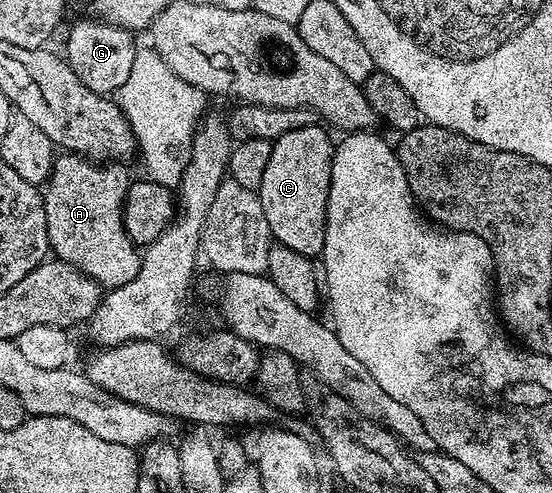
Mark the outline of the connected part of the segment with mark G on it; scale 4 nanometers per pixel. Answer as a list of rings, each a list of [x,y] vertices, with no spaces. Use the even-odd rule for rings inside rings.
[[[97,19],[86,20],[90,21],[76,22],[66,37],[66,62],[72,67],[72,71],[76,71],[84,87],[95,89],[103,95],[117,94],[118,89],[124,87],[124,82],[128,80],[128,74],[132,72],[132,59],[139,48],[134,42],[135,34],[131,30],[121,29]]]

